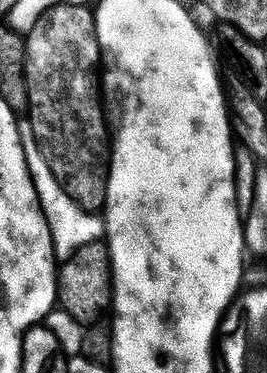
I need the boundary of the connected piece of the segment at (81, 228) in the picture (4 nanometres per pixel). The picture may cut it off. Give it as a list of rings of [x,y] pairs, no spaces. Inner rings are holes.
[[[28,119],[18,120],[17,126],[21,132],[27,167],[31,171],[31,179],[35,183],[35,191],[41,204],[41,210],[47,219],[47,227],[51,227],[53,255],[58,262],[63,263],[67,259],[71,259],[71,255],[75,255],[83,247],[104,238],[104,220],[96,213],[83,211],[83,207],[79,207],[79,203],[75,203],[75,199],[71,199],[71,195],[67,195],[67,191],[63,191],[63,187],[55,179],[51,167],[47,167],[47,163],[43,159],[43,147],[39,147],[39,139],[35,139],[35,131]]]

